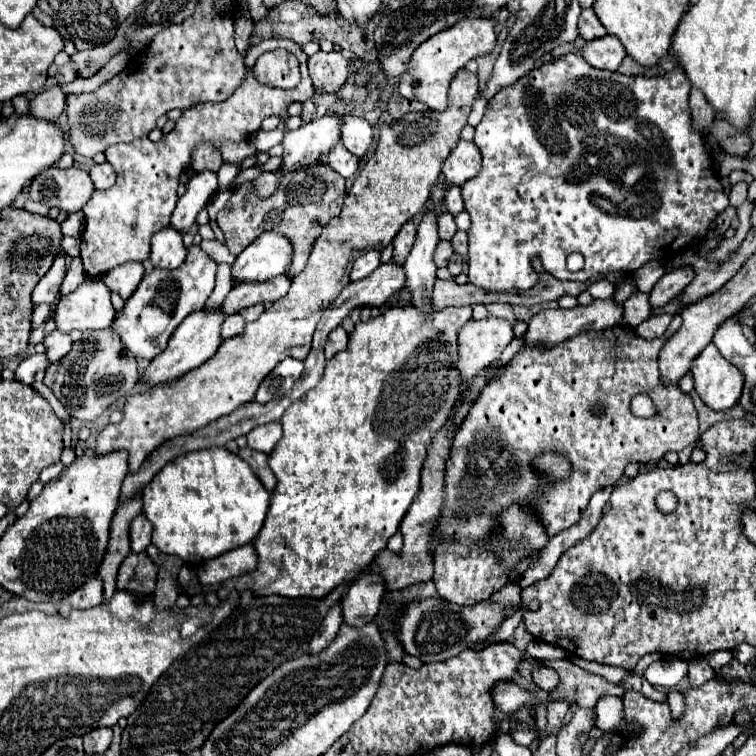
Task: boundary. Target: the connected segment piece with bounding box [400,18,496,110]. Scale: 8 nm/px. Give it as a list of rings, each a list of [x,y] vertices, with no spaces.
[[[468,18],[456,22],[452,28],[438,32],[436,36],[428,38],[424,44],[416,48],[412,54],[404,76],[400,76],[400,96],[408,100],[420,100],[432,110],[446,110],[448,108],[448,88],[452,78],[466,62],[486,56],[496,46],[496,18]]]

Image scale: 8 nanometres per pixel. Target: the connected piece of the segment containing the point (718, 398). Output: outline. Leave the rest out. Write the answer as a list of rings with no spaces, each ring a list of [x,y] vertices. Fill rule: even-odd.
[[[708,344],[692,362],[690,374],[694,376],[694,388],[698,390],[700,398],[712,410],[732,408],[744,388],[744,374],[732,368],[732,364],[720,356],[714,344]]]

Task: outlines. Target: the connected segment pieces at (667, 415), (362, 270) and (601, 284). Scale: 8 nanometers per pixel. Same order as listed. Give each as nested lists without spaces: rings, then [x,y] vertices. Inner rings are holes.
[[[674,314],[672,324],[664,332],[664,336],[656,340],[640,338],[630,326],[614,326],[606,330],[580,332],[550,348],[528,344],[520,352],[516,352],[512,362],[504,364],[500,368],[500,374],[486,384],[482,394],[472,404],[462,426],[456,430],[452,452],[446,462],[442,510],[436,526],[432,528],[430,552],[434,554],[440,544],[458,542],[468,548],[490,550],[492,536],[500,526],[502,512],[510,504],[528,506],[528,510],[544,526],[548,538],[554,538],[562,530],[578,524],[592,494],[600,488],[614,486],[622,478],[626,464],[658,462],[666,452],[680,452],[686,446],[694,444],[700,432],[692,398],[690,394],[680,390],[678,382],[664,384],[658,376],[656,366],[660,348],[672,334],[680,330],[680,326],[682,318],[680,314]],[[636,394],[646,394],[654,402],[658,410],[656,416],[638,418],[632,414],[630,400]],[[594,406],[602,406],[604,412],[596,414]],[[544,452],[566,456],[572,466],[570,476],[564,480],[552,480],[548,474],[540,472],[534,466],[534,460]]]
[[[370,250],[364,256],[360,256],[352,268],[352,280],[366,278],[370,272],[374,272],[380,266],[380,250]]]
[[[600,278],[600,280],[596,280],[596,282],[592,282],[588,286],[588,292],[592,294],[592,298],[604,298],[604,296],[612,296],[614,294],[614,286],[608,280]]]

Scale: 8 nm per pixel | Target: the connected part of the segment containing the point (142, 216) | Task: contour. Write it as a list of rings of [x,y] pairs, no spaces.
[[[270,38],[270,40],[262,40],[260,44],[254,44],[246,50],[244,54],[244,66],[252,68],[252,64],[256,62],[256,58],[268,50],[274,48],[286,48],[290,52],[294,52],[294,56],[300,60],[302,66],[302,82],[292,88],[292,90],[280,90],[280,88],[272,88],[272,86],[264,86],[252,78],[244,80],[244,84],[224,102],[200,102],[188,110],[182,112],[180,120],[176,122],[174,130],[166,136],[162,136],[162,140],[158,142],[150,142],[148,138],[144,140],[134,140],[128,144],[116,144],[110,146],[104,154],[106,160],[112,164],[112,168],[116,170],[116,184],[108,190],[96,190],[92,194],[92,198],[88,200],[88,204],[82,208],[84,212],[84,232],[82,232],[82,244],[80,244],[80,258],[84,264],[84,270],[88,276],[92,278],[100,278],[100,274],[110,272],[112,268],[126,264],[126,262],[144,262],[150,256],[150,240],[154,234],[158,234],[162,228],[168,226],[168,218],[172,214],[172,208],[176,206],[178,200],[178,186],[180,186],[180,174],[192,164],[192,152],[202,144],[202,142],[210,142],[214,148],[220,148],[224,142],[242,142],[242,140],[250,140],[258,130],[260,124],[266,116],[278,114],[282,118],[288,118],[286,108],[292,102],[304,102],[308,98],[314,96],[314,84],[308,76],[308,56],[304,54],[302,46],[296,44],[294,40],[286,40],[286,38]]]

